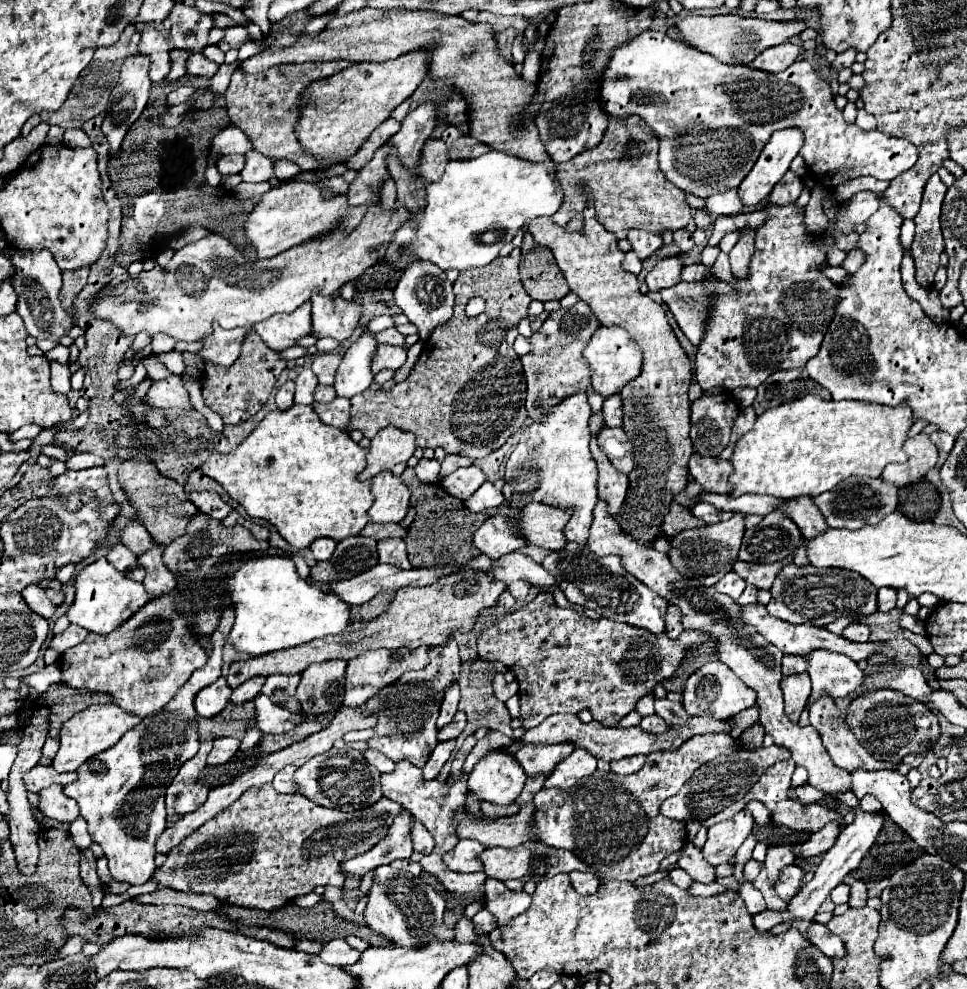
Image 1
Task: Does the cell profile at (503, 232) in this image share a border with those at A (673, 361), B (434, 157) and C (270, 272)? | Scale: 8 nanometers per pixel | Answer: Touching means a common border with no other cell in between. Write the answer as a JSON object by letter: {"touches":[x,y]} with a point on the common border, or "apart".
{"A":{"touches":[536,217]},"B":{"touches":[442,174]},"C":{"touches":[393,233]}}

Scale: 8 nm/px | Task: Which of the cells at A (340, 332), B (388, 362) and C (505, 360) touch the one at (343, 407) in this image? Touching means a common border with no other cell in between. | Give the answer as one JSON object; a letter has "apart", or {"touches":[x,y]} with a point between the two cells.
{"A":"apart","B":"apart","C":{"touches":[350,413]}}

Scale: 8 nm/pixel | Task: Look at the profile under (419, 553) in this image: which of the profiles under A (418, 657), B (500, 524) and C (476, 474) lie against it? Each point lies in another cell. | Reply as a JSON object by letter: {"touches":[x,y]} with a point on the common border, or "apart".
{"A":"apart","B":{"touches":[480,526]},"C":{"touches":[450,494]}}

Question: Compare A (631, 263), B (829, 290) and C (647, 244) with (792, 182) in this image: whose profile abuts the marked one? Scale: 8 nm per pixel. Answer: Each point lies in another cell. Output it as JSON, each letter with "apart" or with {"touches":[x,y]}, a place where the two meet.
{"A":"apart","B":{"touches":[779,205]},"C":"apart"}

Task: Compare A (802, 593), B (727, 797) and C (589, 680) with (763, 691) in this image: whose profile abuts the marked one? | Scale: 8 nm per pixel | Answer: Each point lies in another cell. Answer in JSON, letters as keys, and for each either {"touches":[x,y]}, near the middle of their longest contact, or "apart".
{"A":"apart","B":{"touches":[786,747]},"C":{"touches":[699,630]}}

